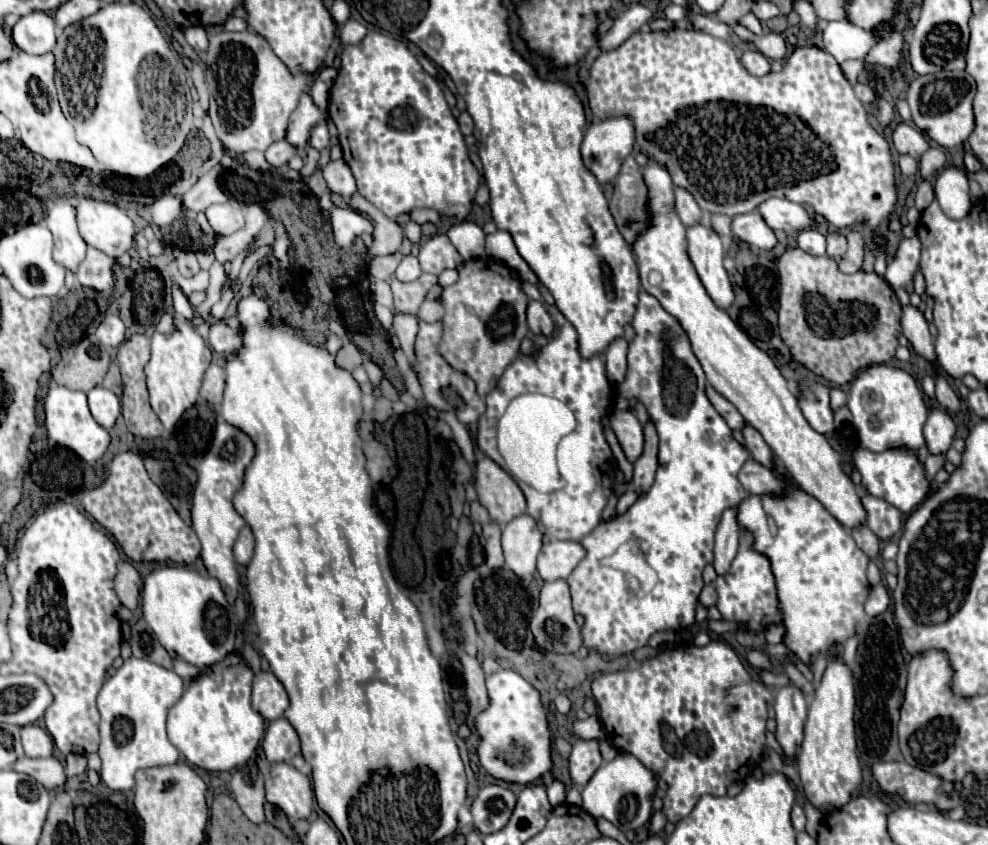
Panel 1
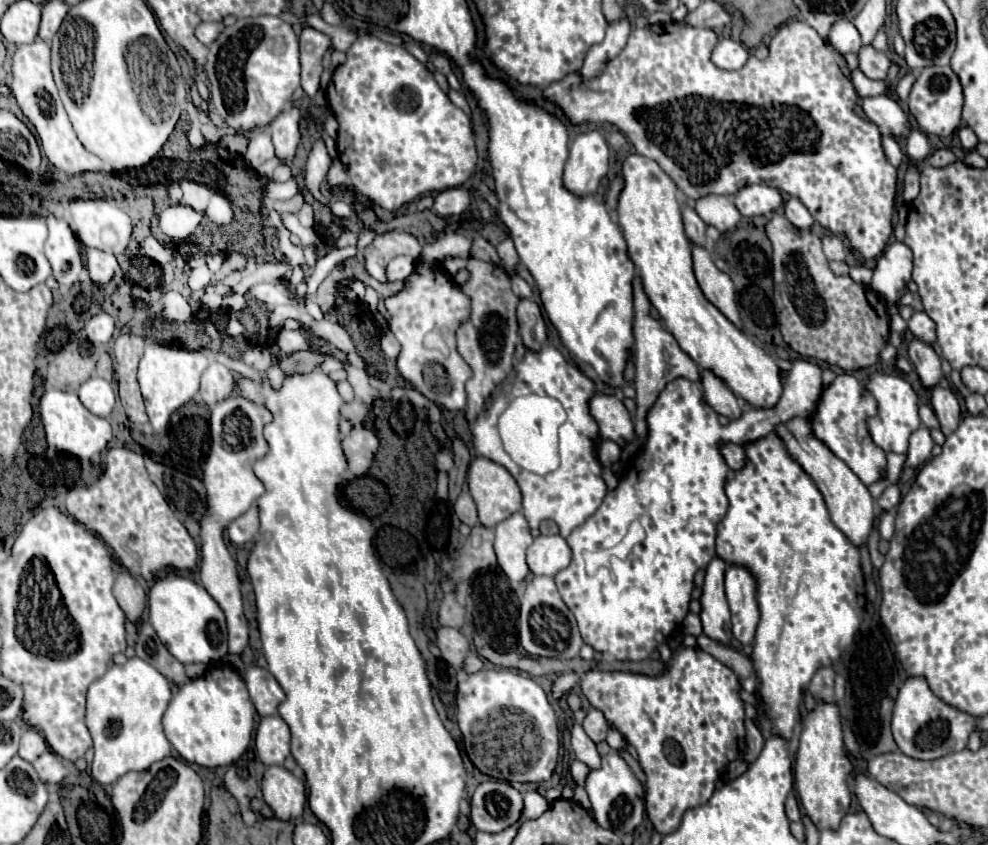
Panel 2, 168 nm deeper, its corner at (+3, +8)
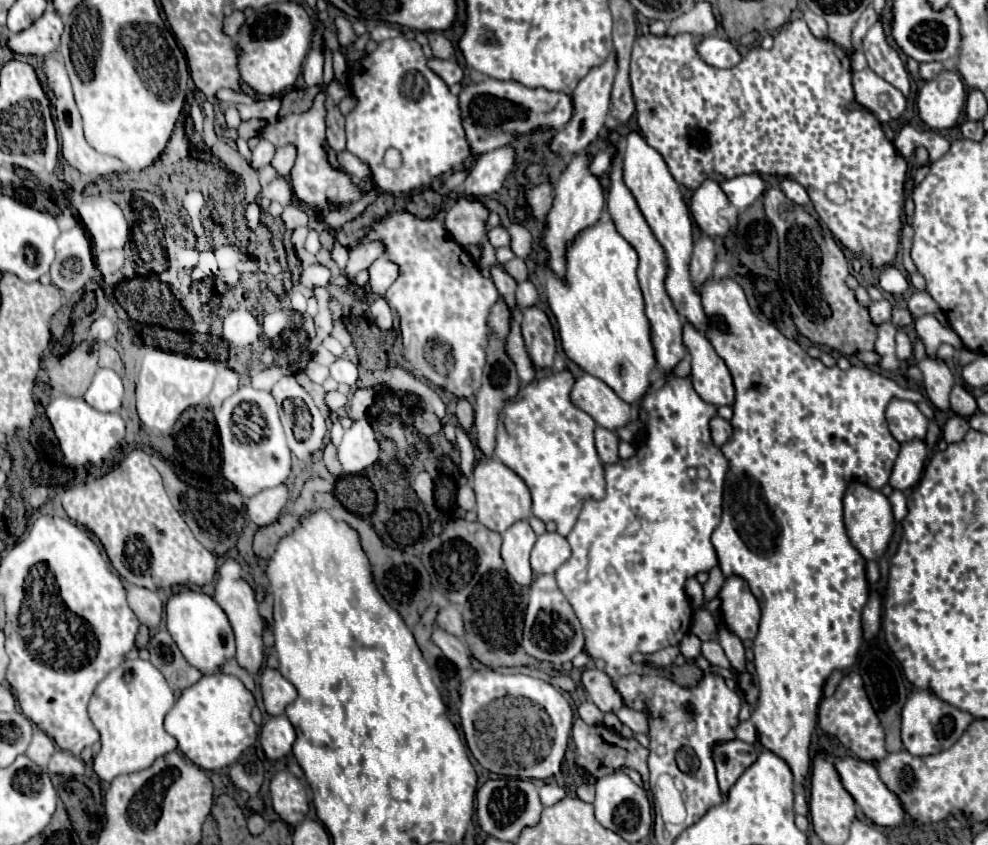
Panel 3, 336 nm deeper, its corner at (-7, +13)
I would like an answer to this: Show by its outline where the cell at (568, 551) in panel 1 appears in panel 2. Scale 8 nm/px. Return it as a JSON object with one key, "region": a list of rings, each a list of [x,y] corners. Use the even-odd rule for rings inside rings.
{"region":[[[539,535],[527,549],[527,565],[533,575],[553,577],[571,561],[571,549],[561,535]]]}

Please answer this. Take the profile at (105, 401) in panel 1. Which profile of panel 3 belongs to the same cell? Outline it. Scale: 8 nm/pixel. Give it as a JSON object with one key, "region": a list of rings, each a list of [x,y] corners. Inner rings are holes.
{"region":[[[109,368],[97,370],[91,386],[85,392],[85,402],[95,406],[95,410],[117,412],[123,400],[123,380],[117,372]]]}

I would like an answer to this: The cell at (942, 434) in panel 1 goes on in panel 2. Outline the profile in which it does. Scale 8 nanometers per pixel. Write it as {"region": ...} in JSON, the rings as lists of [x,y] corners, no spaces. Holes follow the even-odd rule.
{"region":[[[927,427],[917,429],[911,437],[909,437],[909,449],[907,449],[907,459],[905,459],[905,467],[913,467],[919,469],[929,457],[931,457],[931,449],[933,449],[933,439],[929,435]]]}

